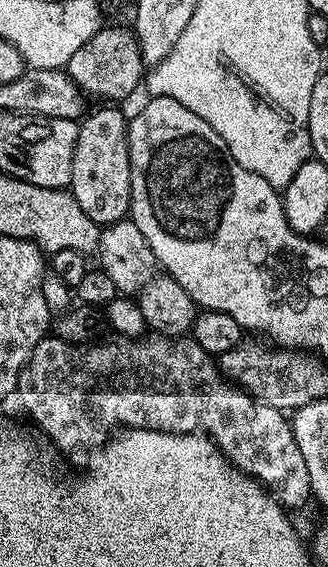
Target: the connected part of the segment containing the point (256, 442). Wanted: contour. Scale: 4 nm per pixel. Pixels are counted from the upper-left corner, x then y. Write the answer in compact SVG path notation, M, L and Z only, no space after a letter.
M53 336L44 337L20 372L16 398L22 401L27 416L50 437L49 445L55 451L58 449L74 462L85 463L119 428L159 430L165 434L200 433L211 438L218 451L238 471L265 486L287 511L295 512L306 501L311 501L308 464L304 464L300 444L296 444L291 419L283 411L270 407L227 380L212 355L189 337L118 336L114 340L77 346Z

